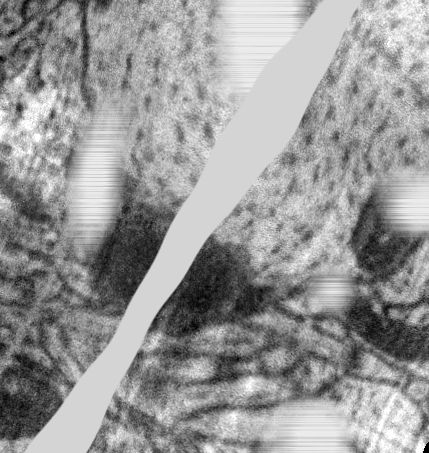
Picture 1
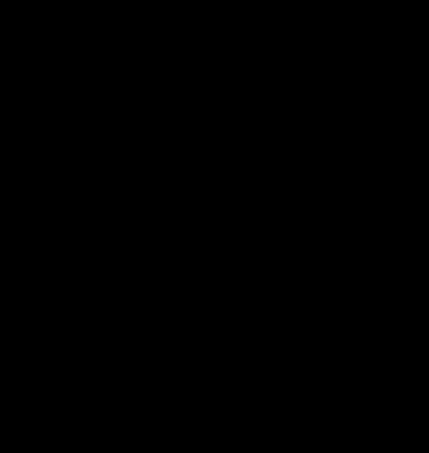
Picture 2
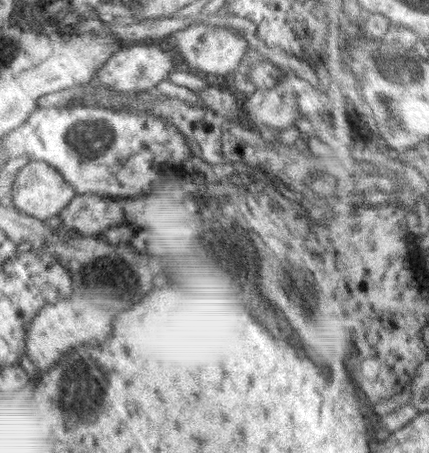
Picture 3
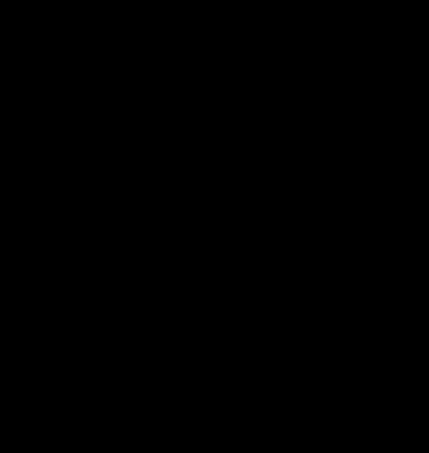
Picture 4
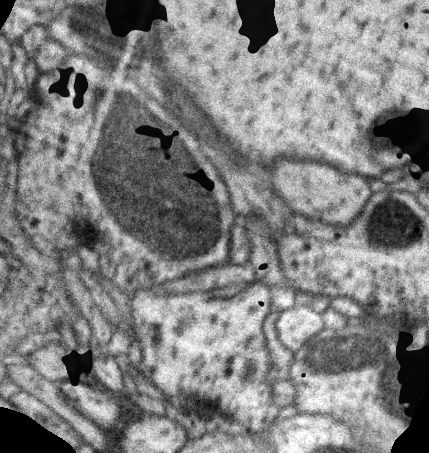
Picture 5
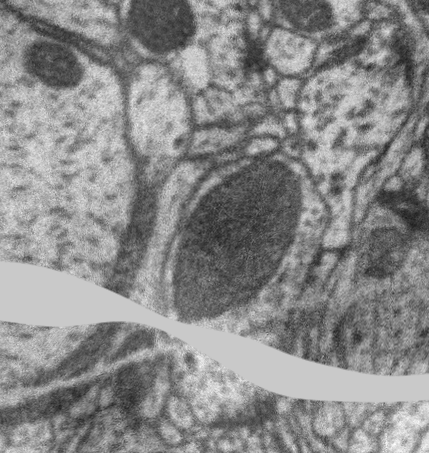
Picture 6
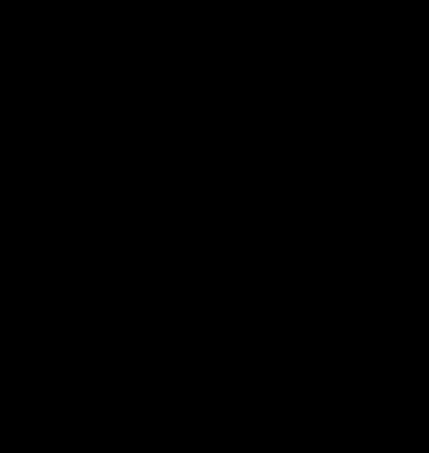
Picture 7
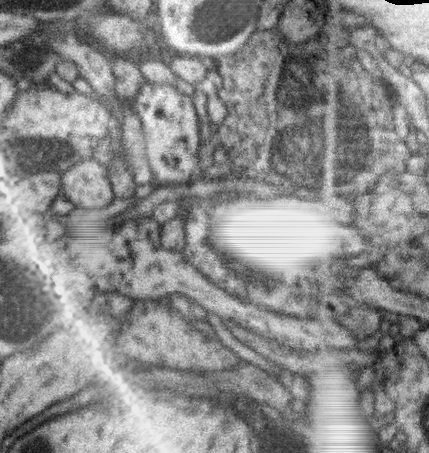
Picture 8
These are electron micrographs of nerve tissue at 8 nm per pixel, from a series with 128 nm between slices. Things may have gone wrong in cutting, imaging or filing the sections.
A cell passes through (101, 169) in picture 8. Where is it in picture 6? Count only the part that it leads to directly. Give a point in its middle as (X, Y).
(290, 53)

